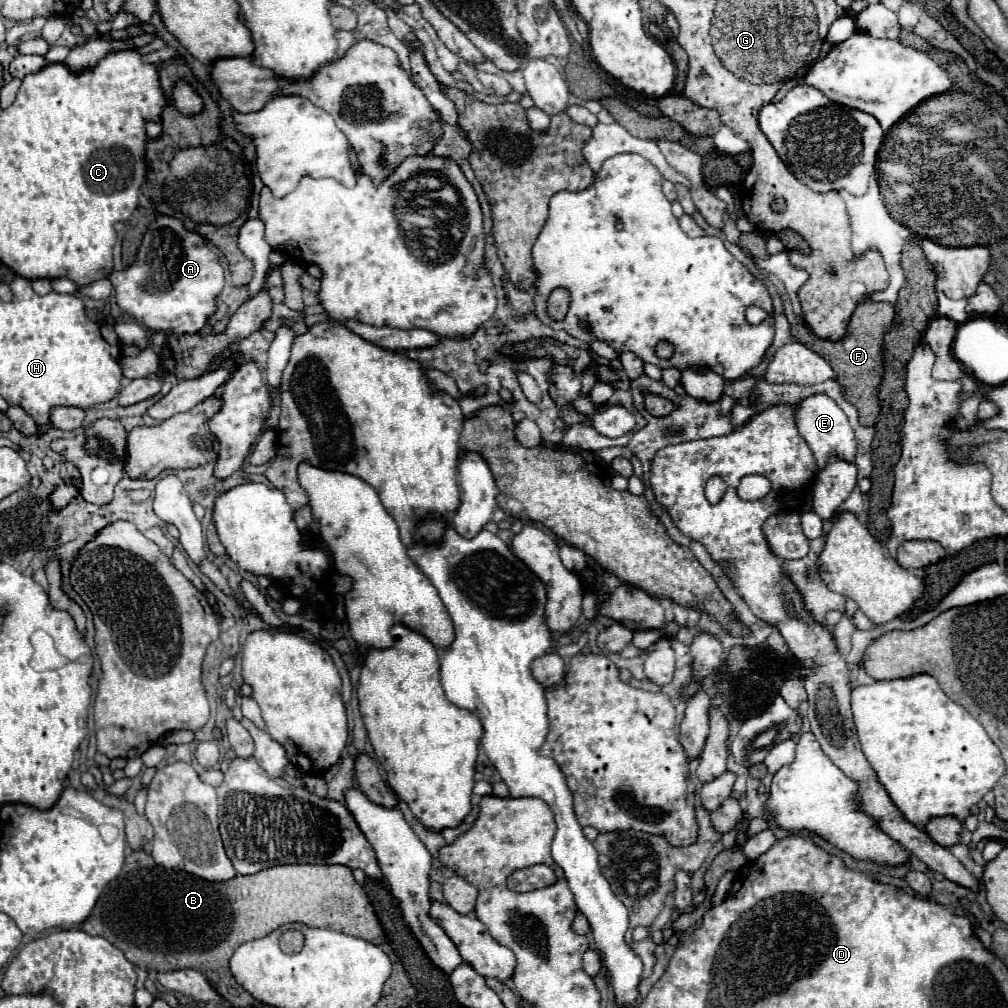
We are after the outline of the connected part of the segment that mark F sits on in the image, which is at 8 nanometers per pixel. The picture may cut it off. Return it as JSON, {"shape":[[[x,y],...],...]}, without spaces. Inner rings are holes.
{"shape":[[[865,300],[861,302],[859,308],[855,308],[853,316],[851,316],[851,328],[849,334],[837,342],[831,340],[823,340],[819,336],[815,336],[803,322],[793,324],[791,332],[795,336],[795,340],[803,342],[805,346],[809,346],[813,352],[821,354],[835,370],[837,374],[837,382],[843,386],[843,394],[845,398],[859,410],[859,422],[863,426],[875,426],[875,420],[879,416],[879,384],[881,384],[881,364],[883,364],[883,334],[891,328],[895,316],[895,308],[889,302],[871,302]]]}

